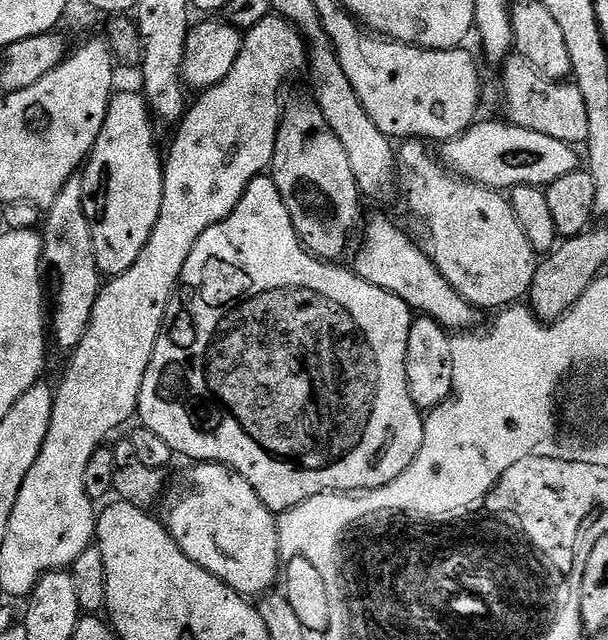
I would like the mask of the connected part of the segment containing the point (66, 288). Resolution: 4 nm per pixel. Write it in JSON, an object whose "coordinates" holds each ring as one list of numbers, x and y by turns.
{"coordinates":[[76,176,68,180,65,188,53,200,53,204,46,211,47,227,42,227,43,236,43,268,49,290,55,293,55,322,53,318,53,338,59,341,59,346,66,352,74,351,81,344,85,332,89,328,89,320,93,316,93,304,97,304,97,296,101,289,101,275,97,268,97,260,93,252,91,226,83,211,83,180]]}

